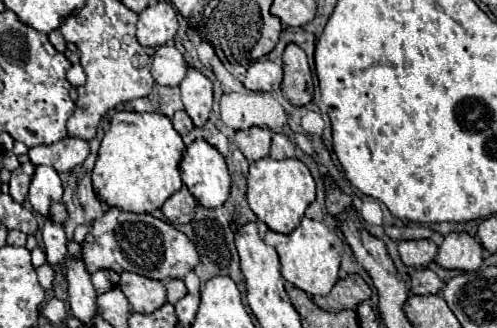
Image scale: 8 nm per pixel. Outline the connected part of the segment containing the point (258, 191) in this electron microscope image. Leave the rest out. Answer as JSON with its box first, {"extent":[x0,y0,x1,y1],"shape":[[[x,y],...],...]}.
{"extent":[246,157,314,233],"shape":[[[264,157],[260,161],[250,163],[250,173],[246,177],[246,183],[248,183],[250,209],[256,213],[258,221],[266,223],[268,229],[276,233],[294,231],[300,225],[306,207],[314,201],[314,179],[308,167],[296,157],[282,161]]]}

